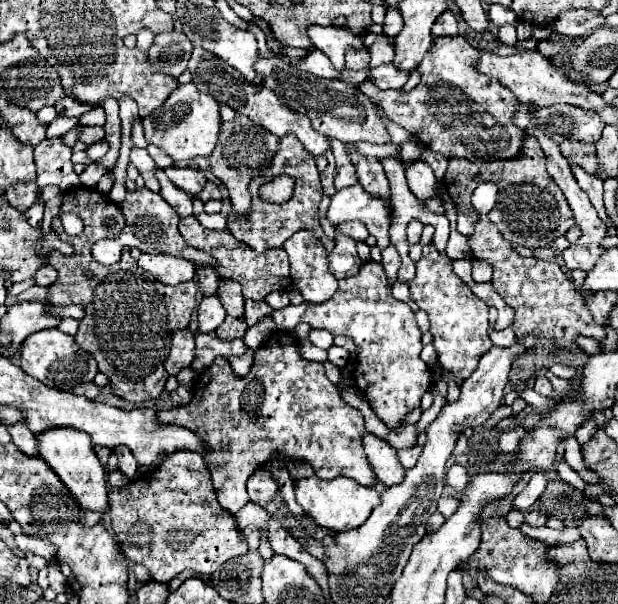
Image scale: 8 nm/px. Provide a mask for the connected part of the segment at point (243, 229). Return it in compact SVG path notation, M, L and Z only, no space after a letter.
M288 134L280 140L280 148L272 160L272 168L284 172L284 168L290 168L290 176L294 178L294 192L288 202L282 204L260 204L260 186L268 178L254 178L250 188L252 194L252 212L246 218L238 218L234 212L228 214L228 228L234 234L236 240L246 242L250 248L254 248L258 254L264 254L266 250L280 248L294 232L298 230L316 230L320 228L320 216L318 216L318 204L322 200L322 186L320 186L320 174L314 162L314 156L304 150L304 146L298 142L296 136Z

